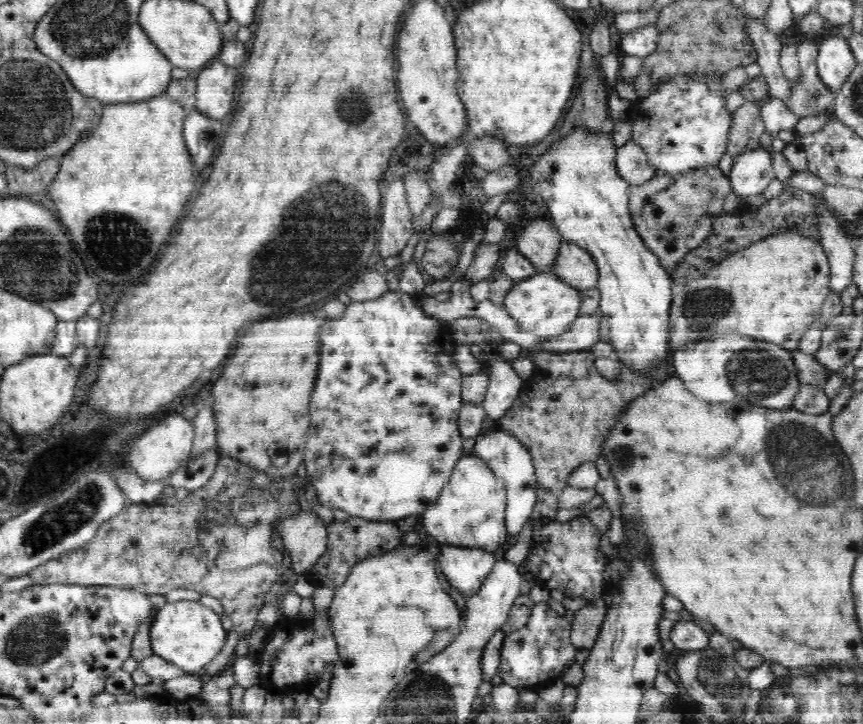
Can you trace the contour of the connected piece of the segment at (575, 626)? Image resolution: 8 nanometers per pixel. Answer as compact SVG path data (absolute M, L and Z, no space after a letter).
M590 602L577 610L571 621L571 643L577 650L590 650L596 642L606 614L604 602Z

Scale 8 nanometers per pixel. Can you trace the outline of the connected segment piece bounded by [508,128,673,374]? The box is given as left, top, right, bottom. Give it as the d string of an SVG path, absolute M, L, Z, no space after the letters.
M577 128L570 132L564 140L560 140L558 148L546 152L536 160L530 168L530 182L512 191L508 200L521 200L527 193L536 192L544 198L546 208L551 214L553 225L566 241L576 243L588 252L598 267L598 282L600 290L599 307L609 324L609 343L613 346L616 359L621 360L627 368L634 371L658 370L670 367L673 349L670 348L670 304L672 304L673 277L662 267L658 256L646 247L644 240L633 226L630 217L628 181L618 174L616 168L616 145L613 136L604 132L588 132Z

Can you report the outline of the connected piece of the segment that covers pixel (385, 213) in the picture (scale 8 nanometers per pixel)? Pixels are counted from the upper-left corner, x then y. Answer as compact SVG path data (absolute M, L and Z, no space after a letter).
M403 177L390 183L382 202L382 218L378 234L380 234L379 250L381 259L397 257L412 238L413 212L406 200L406 189Z

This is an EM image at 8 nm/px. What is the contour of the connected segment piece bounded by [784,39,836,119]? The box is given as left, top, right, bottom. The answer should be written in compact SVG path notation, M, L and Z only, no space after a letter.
M806 40L797 46L797 59L800 65L800 78L791 84L791 95L784 101L798 119L824 115L835 111L836 92L822 82L816 58L819 44L816 40Z

